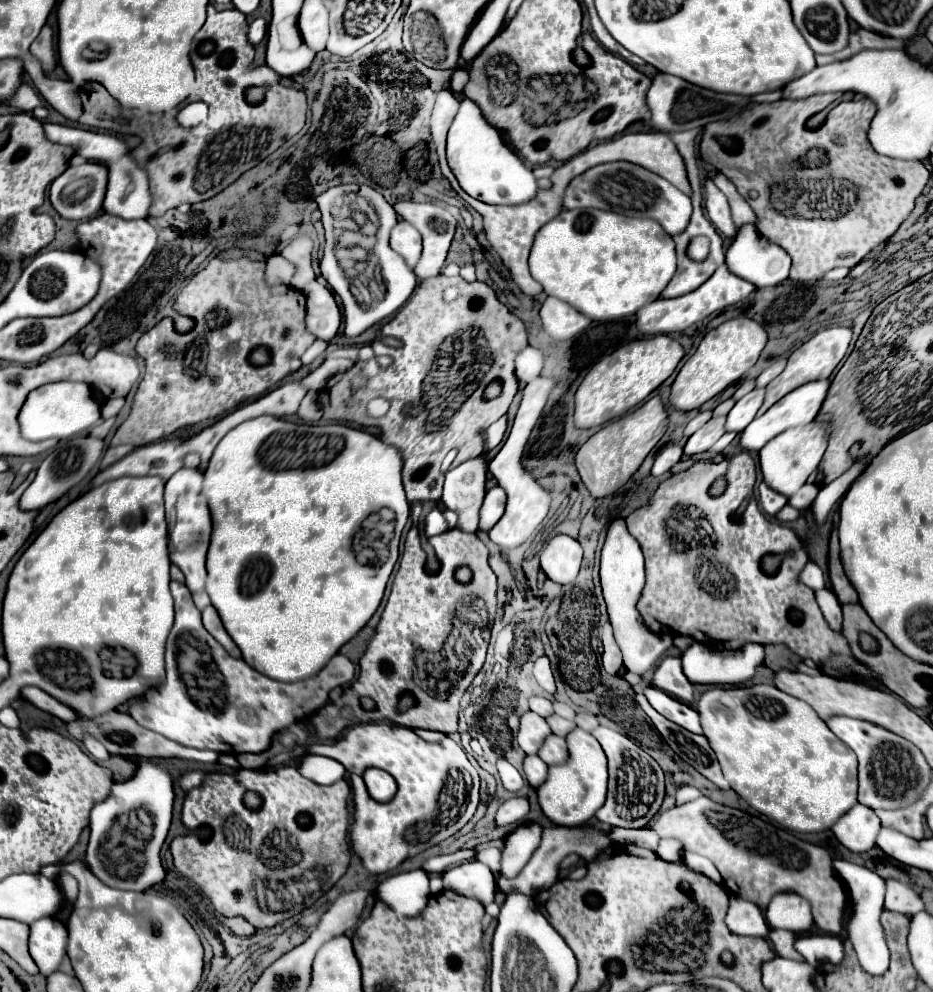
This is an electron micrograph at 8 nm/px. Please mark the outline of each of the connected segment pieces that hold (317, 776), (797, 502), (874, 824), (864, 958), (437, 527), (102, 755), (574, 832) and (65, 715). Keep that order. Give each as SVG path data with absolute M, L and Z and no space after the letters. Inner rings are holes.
M304 756L298 770L316 784L334 784L346 776L344 766L326 756Z
M804 484L796 494L790 496L788 504L794 506L794 508L798 508L798 510L806 510L806 508L812 504L812 498L816 498L818 490L820 490L820 488L818 488L816 484Z
M856 804L834 826L832 832L840 844L852 852L868 852L876 844L880 818L864 804Z
M834 860L834 870L838 870L840 878L852 890L852 944L858 954L858 960L866 972L884 974L886 972L884 962L890 962L884 930L880 924L880 914L884 910L882 906L884 904L884 880L876 872L864 866L858 866L854 862L848 862L848 860Z
M438 508L430 511L425 519L425 535L427 537L439 535L447 531L448 525L442 512Z
M86 738L86 740L84 740L84 746L86 746L86 750L88 750L98 762L104 762L104 760L110 758L110 754L106 752L106 748L104 748L100 742L96 742L94 738Z
M552 826L552 828L544 828L542 834L542 842L536 848L536 852L532 854L530 862L520 870L520 874L516 878L498 878L498 886L502 892L520 892L526 896L534 896L542 890L548 890L556 880L558 880L558 864L564 856L568 854L578 854L582 860L592 862L602 850L606 850L612 844L610 834L592 826L580 826L580 828L566 828L566 826Z
M24 686L24 688L22 688L22 696L24 696L28 702L32 702L34 706L38 706L40 710L50 712L50 714L58 716L58 718L64 720L64 722L72 722L72 718L78 718L78 714L76 714L70 706L62 704L60 700L56 700L54 696L50 696L48 692L44 692L44 690L36 688L36 686Z

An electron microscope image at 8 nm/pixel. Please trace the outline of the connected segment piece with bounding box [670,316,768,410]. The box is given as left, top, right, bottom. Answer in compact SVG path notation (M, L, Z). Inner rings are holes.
M732 318L718 328L710 330L698 350L686 360L686 364L680 368L670 394L670 404L678 410L694 410L700 408L710 398L718 396L726 386L738 382L758 360L760 352L764 350L768 342L766 330L752 318Z

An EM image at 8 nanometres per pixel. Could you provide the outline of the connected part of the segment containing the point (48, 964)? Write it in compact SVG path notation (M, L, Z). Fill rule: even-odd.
M40 918L30 924L30 956L40 968L40 974L48 976L58 970L66 956L66 942L66 926L56 918Z

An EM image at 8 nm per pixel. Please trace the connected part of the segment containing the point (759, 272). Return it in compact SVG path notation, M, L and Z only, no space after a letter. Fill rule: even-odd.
M754 224L740 226L736 238L732 240L732 246L726 252L726 264L728 264L730 272L752 282L756 288L776 286L780 282L784 282L788 278L788 272L790 272L790 256L784 250L780 250L780 246L762 238Z

